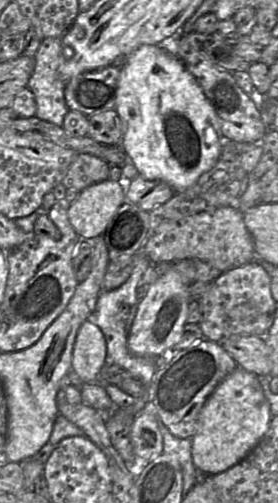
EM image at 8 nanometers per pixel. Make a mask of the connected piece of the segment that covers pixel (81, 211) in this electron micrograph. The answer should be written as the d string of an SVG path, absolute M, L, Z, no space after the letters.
M127 160L122 166L119 181L104 180L79 192L69 205L68 219L81 239L100 236L124 203L123 185L139 175L137 168Z

